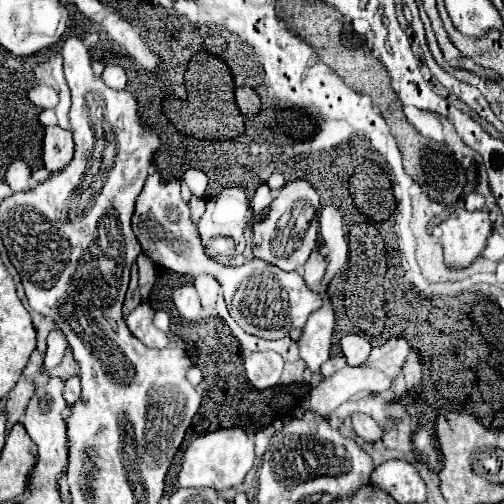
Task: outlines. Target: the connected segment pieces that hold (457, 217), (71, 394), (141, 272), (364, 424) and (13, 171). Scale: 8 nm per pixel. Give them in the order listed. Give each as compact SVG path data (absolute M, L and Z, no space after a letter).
M462 208L454 210L440 228L444 262L452 268L468 266L474 258L478 258L492 234L488 212L466 212Z
M72 376L70 380L66 380L64 398L66 398L68 406L74 406L82 398L82 386L80 386L80 378L78 376Z
M142 254L136 264L138 264L138 276L140 276L140 280L138 280L138 292L140 292L142 300L148 300L148 296L152 292L152 286L156 282L154 262L146 254Z
M354 412L352 414L352 426L354 426L354 432L366 440L366 442L376 442L382 438L382 428L376 420L372 420L368 414L362 414L362 412Z
M14 160L8 170L6 170L6 184L14 190L14 192L22 192L22 190L28 190L30 188L30 168L20 162L20 160Z

